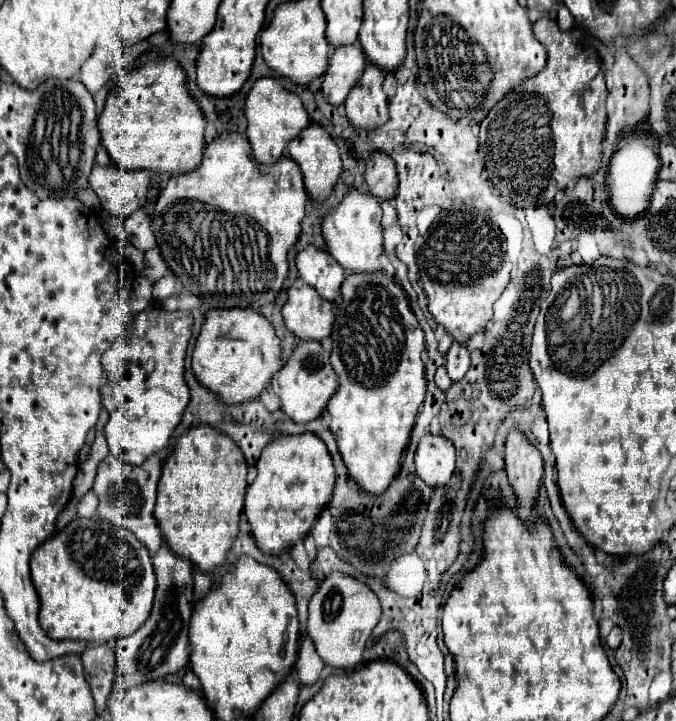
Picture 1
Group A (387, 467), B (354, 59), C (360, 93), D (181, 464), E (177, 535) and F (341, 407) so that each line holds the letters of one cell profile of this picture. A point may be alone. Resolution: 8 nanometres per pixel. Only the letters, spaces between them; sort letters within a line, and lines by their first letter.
A F
B
C
D E

